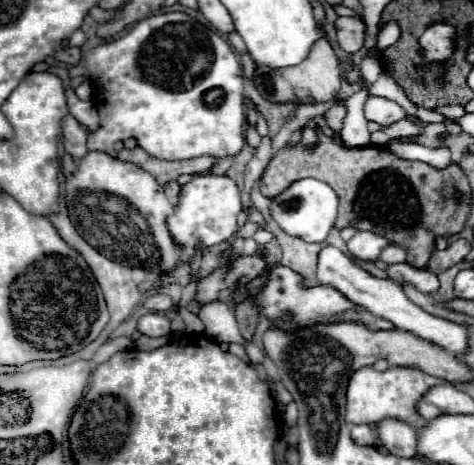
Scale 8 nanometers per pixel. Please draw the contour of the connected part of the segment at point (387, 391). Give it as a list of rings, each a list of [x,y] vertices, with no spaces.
[[[368,366],[360,368],[350,376],[348,396],[346,396],[346,422],[376,424],[386,416],[394,416],[398,420],[406,420],[416,428],[420,428],[422,424],[426,424],[426,420],[422,420],[416,414],[416,402],[432,384],[436,384],[436,380],[416,368],[388,368],[386,372],[376,372],[374,368]]]

